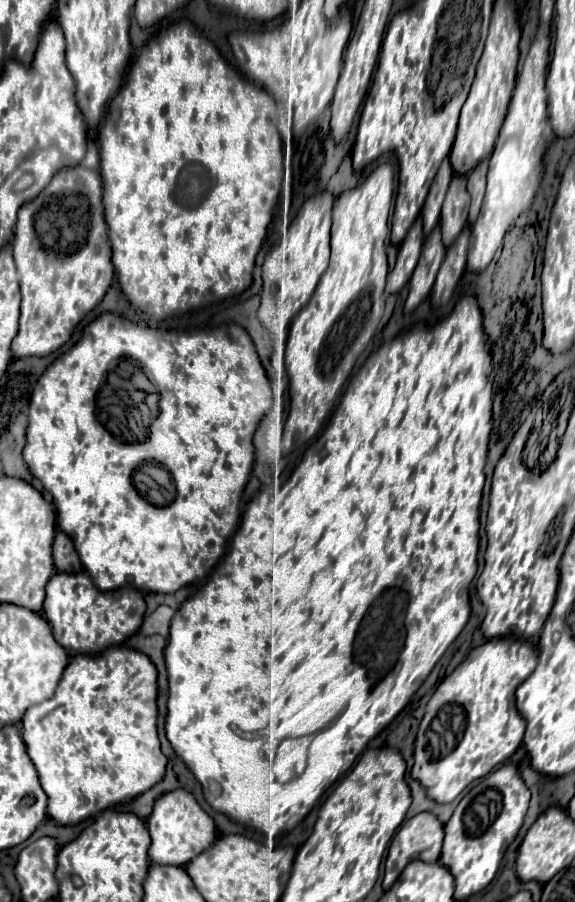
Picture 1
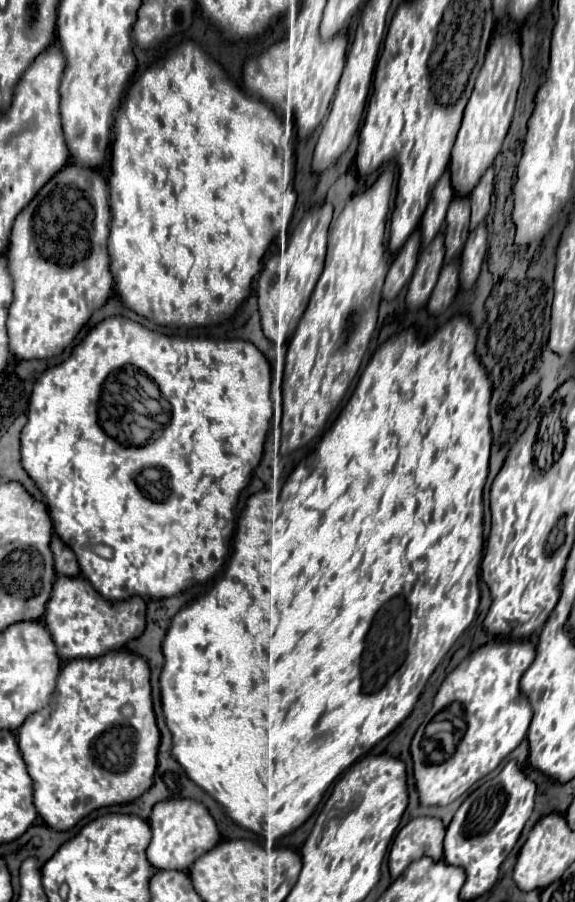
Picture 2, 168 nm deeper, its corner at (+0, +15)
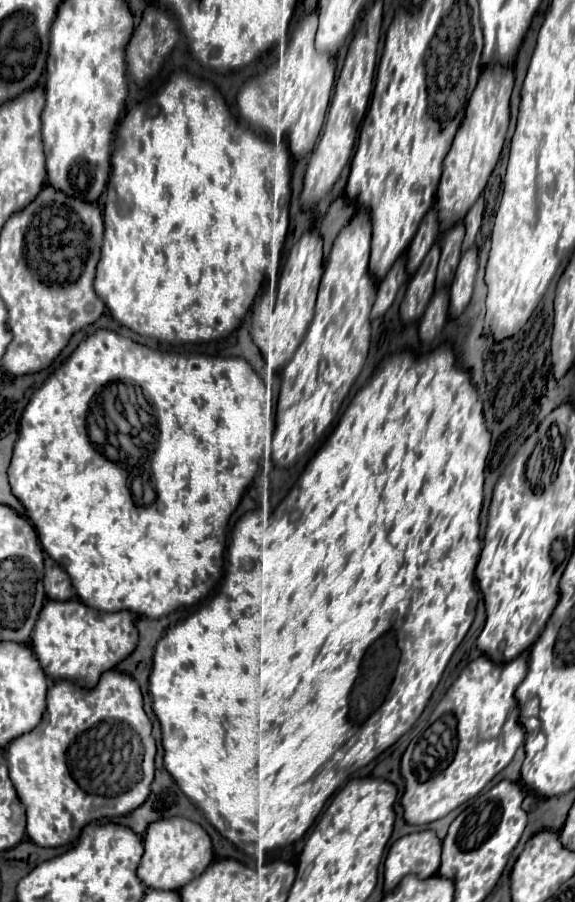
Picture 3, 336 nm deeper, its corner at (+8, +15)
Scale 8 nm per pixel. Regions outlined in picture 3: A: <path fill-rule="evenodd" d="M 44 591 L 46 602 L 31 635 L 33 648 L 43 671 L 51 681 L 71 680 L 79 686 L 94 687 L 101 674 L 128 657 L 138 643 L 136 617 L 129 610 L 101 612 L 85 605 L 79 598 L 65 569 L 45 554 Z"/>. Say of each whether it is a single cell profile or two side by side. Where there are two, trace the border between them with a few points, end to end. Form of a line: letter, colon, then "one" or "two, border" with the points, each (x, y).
A: two, border (46, 598), (57, 600), (75, 598)

